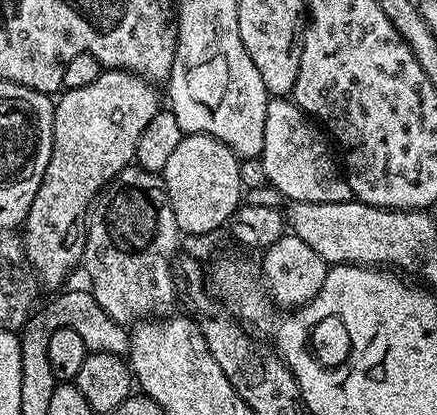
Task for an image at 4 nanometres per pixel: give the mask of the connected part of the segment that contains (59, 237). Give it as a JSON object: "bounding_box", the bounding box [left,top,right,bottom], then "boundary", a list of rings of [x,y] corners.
{"bounding_box":[24,69,160,288],"boundary":[[[106,69],[100,77],[96,77],[96,81],[92,81],[92,85],[71,91],[63,90],[57,96],[54,104],[52,157],[48,161],[44,181],[40,181],[40,189],[36,189],[36,197],[28,209],[24,224],[26,260],[43,288],[61,288],[65,284],[62,282],[66,274],[82,263],[82,255],[86,251],[88,212],[92,204],[111,179],[115,179],[122,170],[135,162],[134,154],[140,133],[148,129],[148,121],[152,121],[160,109],[158,91],[154,87],[157,86],[151,80],[133,75],[131,71]]]}

